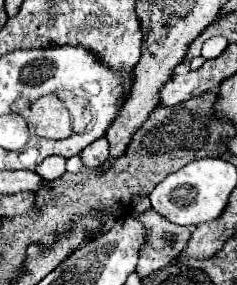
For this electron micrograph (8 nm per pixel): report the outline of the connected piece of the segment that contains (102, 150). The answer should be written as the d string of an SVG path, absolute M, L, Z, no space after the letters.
M106 137L98 139L94 145L88 145L82 153L80 153L80 159L82 159L82 165L84 167L100 167L106 159L108 159L108 141Z

